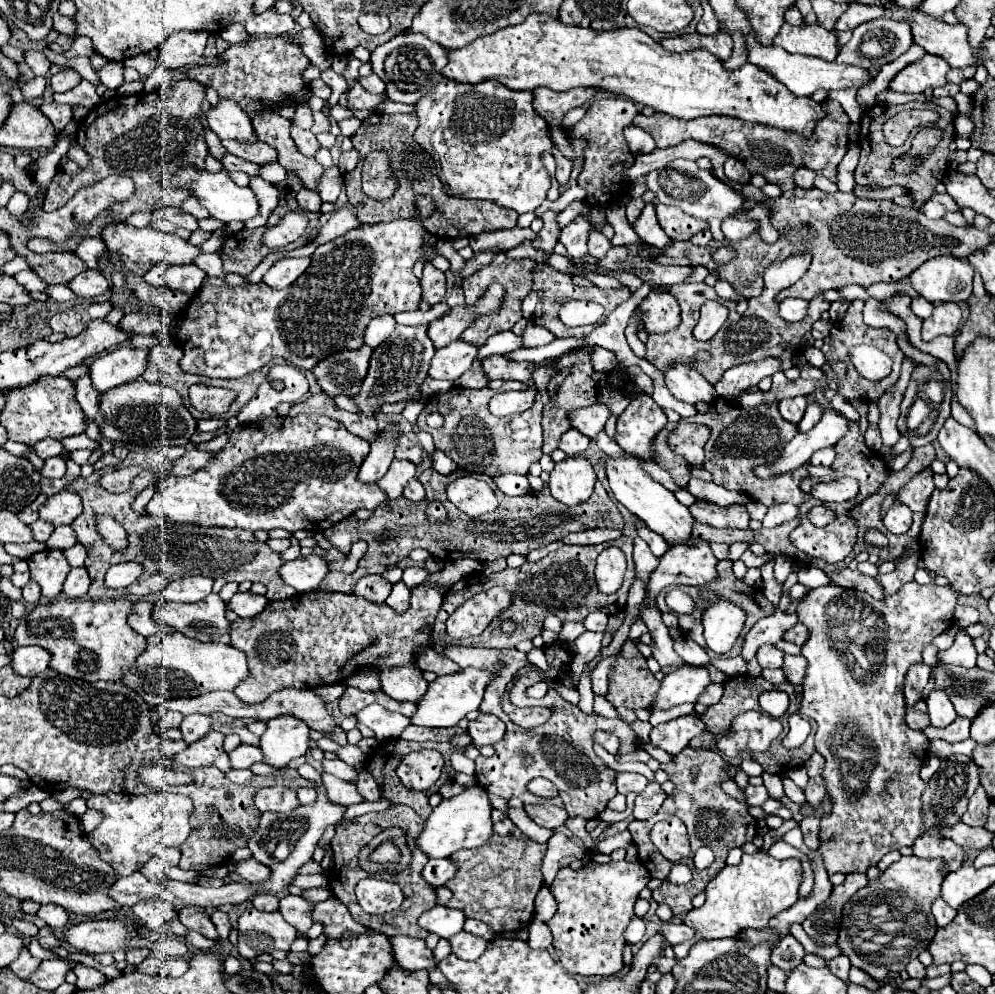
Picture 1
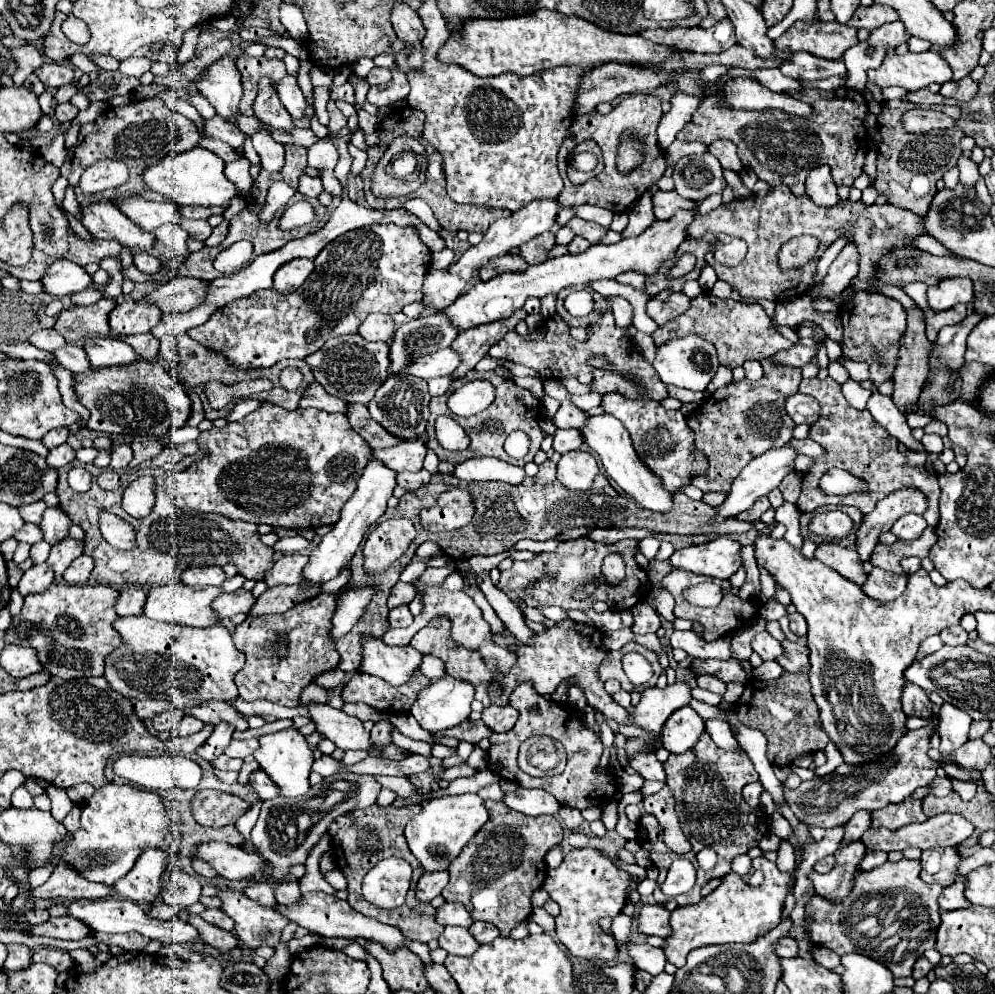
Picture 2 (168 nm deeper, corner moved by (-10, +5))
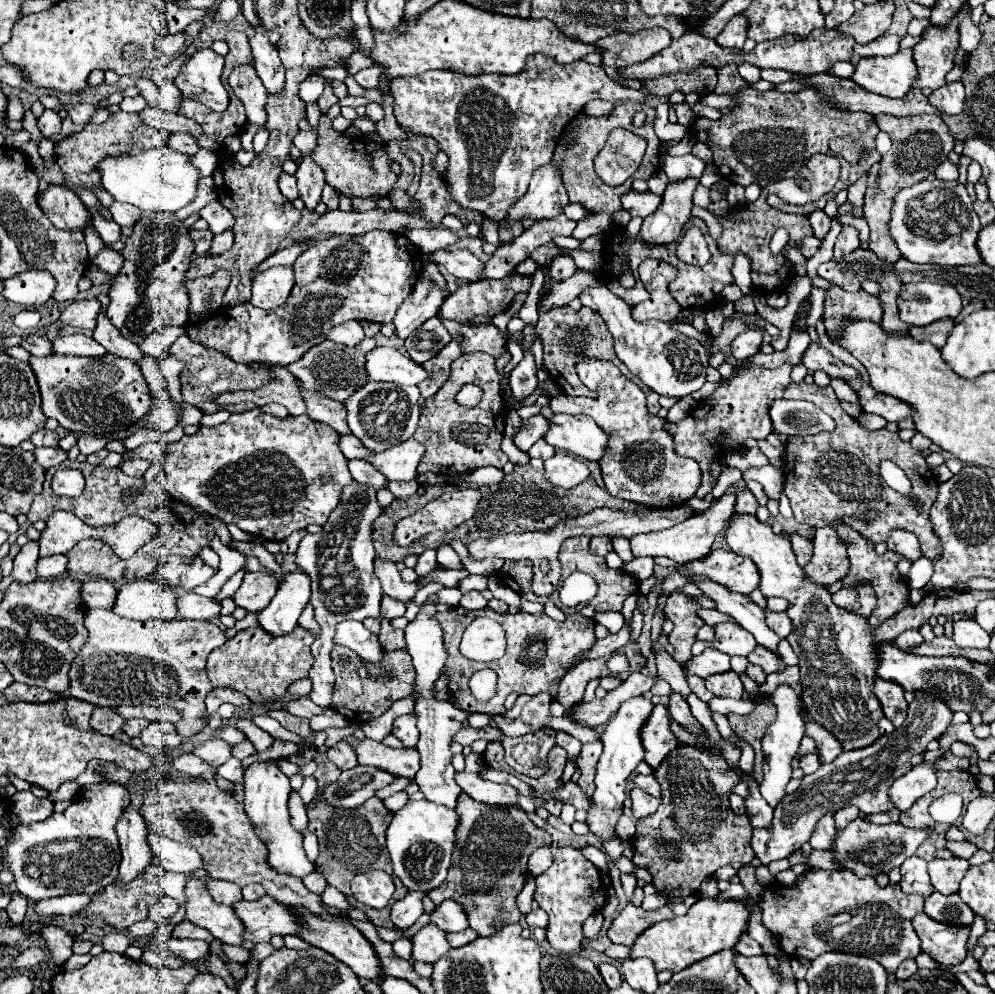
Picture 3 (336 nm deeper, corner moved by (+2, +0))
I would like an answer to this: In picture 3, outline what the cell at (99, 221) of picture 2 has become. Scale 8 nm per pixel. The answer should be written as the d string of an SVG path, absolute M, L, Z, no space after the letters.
M49 186L41 198L37 198L43 214L61 230L85 230L93 226L93 218L87 206L73 190L63 186Z

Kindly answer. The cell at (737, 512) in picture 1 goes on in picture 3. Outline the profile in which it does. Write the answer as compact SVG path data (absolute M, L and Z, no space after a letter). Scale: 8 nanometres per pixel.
M749 490L739 492L739 496L737 496L737 504L735 504L735 512L741 512L741 514L755 514L757 508L759 508L757 498L755 498Z

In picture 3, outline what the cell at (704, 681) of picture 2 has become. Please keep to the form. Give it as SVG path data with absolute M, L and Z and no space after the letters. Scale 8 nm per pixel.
M689 676L687 678L687 682L689 682L689 686L691 686L691 690L703 700L703 702L709 702L711 698L713 698L713 694L705 688L705 680L703 678L697 678L697 676Z

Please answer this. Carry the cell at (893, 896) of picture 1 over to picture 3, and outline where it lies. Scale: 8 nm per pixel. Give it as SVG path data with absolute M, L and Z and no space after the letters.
M815 870L797 878L793 888L769 886L761 898L763 924L773 932L787 956L817 958L825 952L845 952L877 960L889 974L907 958L921 952L919 936L911 928L913 916L923 912L923 896L901 892L899 884L879 886L875 876L857 878L849 870Z

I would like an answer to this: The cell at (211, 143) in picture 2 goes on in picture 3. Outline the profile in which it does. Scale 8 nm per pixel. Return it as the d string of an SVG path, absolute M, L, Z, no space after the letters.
M171 134L169 136L169 146L173 148L173 150L177 150L177 152L183 152L183 154L187 154L187 156L195 156L201 148L197 146L197 142L195 142L195 138L193 136L189 136L189 134Z

